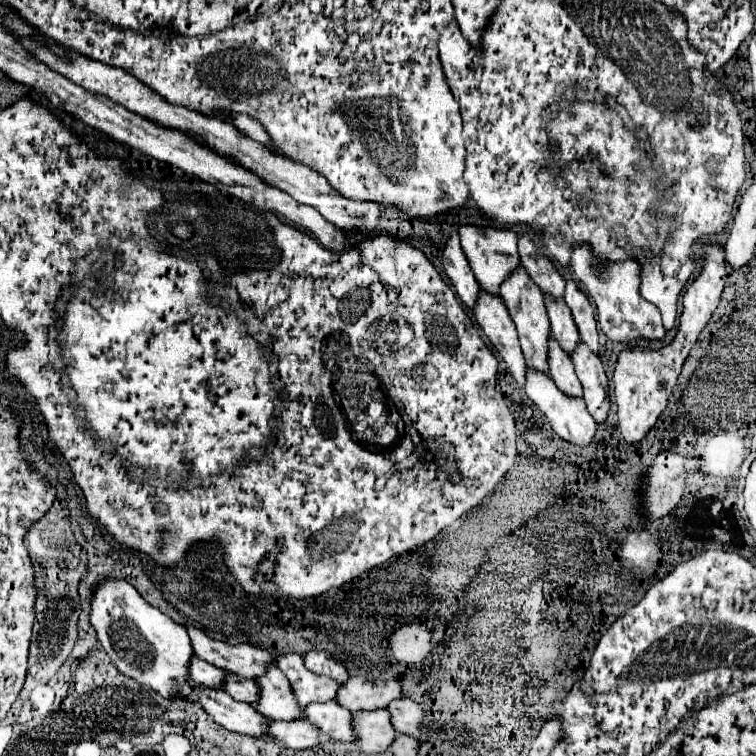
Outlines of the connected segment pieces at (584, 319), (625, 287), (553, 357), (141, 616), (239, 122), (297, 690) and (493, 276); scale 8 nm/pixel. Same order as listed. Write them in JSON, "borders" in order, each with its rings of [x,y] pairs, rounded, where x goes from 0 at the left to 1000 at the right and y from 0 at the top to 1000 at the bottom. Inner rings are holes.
{"borders":[[[[750,372],[747,398],[750,398],[753,409],[758,411],[758,422],[766,433],[769,451],[774,451],[779,456],[779,462],[784,467],[790,467],[792,464],[790,425],[787,425],[787,411],[784,411],[784,403],[782,403],[776,388],[771,388],[761,372]]],[[[769,321],[755,327],[755,356],[761,358],[763,369],[774,377],[779,393],[784,396],[790,406],[790,425],[792,435],[808,448],[832,454],[843,446],[851,448],[877,448],[880,433],[874,427],[872,409],[853,398],[845,388],[848,377],[848,348],[843,343],[827,343],[827,345],[806,345],[790,340],[782,324]]],[[[726,446],[724,480],[726,480],[726,499],[731,499],[731,504],[742,517],[747,517],[750,522],[771,522],[755,472],[742,462],[742,456],[731,446]]],[[[165,766],[131,769],[123,776],[118,816],[120,827],[128,835],[131,851],[163,893],[176,896],[179,901],[200,909],[216,922],[237,919],[237,911],[226,906],[226,898],[234,898],[242,906],[242,922],[253,917],[253,909],[247,909],[247,877],[255,866],[255,858],[245,829],[234,827],[210,806],[197,800],[173,771],[168,771]]],[[[308,152],[308,165],[311,165],[319,176],[324,176],[327,181],[332,181],[332,184],[348,189],[348,192],[356,189],[356,181],[351,179],[351,171],[345,168],[345,163],[340,163],[337,157],[329,157],[327,152]]],[[[390,864],[366,866],[364,874],[366,874],[366,882],[382,898],[390,925],[398,935],[403,935],[406,930],[414,930],[414,927],[427,930],[427,927],[443,925],[446,909],[451,903],[446,903],[435,896],[427,896],[427,893],[414,893],[409,885],[403,885],[398,866],[390,866]]],[[[610,298],[607,300],[610,327],[618,337],[618,345],[634,372],[634,377],[647,388],[660,388],[660,377],[673,366],[679,356],[687,353],[687,335],[684,335],[684,308],[676,303],[660,300],[631,300],[631,298]]]]}

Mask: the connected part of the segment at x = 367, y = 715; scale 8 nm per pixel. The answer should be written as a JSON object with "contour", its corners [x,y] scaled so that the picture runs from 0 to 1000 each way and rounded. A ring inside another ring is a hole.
{"contour":[[[509,938],[470,940],[464,948],[464,964],[472,975],[470,985],[483,996],[507,996],[525,972]]]}

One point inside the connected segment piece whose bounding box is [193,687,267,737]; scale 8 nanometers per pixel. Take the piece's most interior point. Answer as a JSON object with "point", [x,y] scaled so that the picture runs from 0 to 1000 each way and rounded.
{"point":[317,948]}

